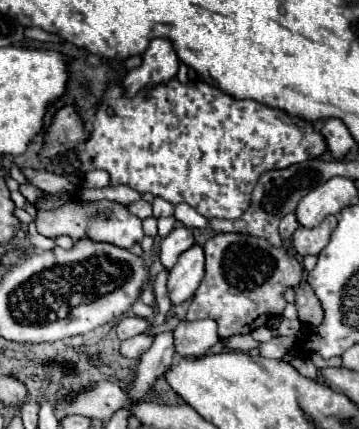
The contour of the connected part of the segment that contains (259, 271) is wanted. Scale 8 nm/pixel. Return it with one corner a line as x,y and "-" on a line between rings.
217,233
215,237
207,239
203,245
205,249
205,277
195,291
193,303
187,311
187,319
203,319
211,317
219,325
219,337
227,339
239,333
251,333
253,329
265,325
271,317
281,315
287,301
283,299
283,293
289,287
297,287
303,277
303,265
299,259
289,255
285,247
273,247
267,239
257,239
253,235
241,235
241,233

